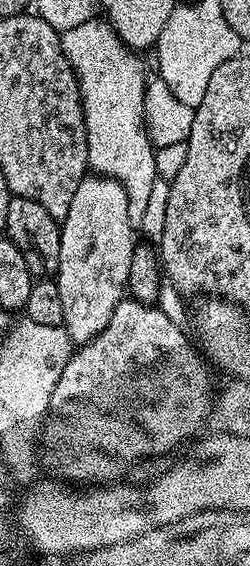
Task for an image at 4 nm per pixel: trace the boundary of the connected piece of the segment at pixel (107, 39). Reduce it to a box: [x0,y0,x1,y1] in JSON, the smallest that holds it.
[61,17,158,228]

